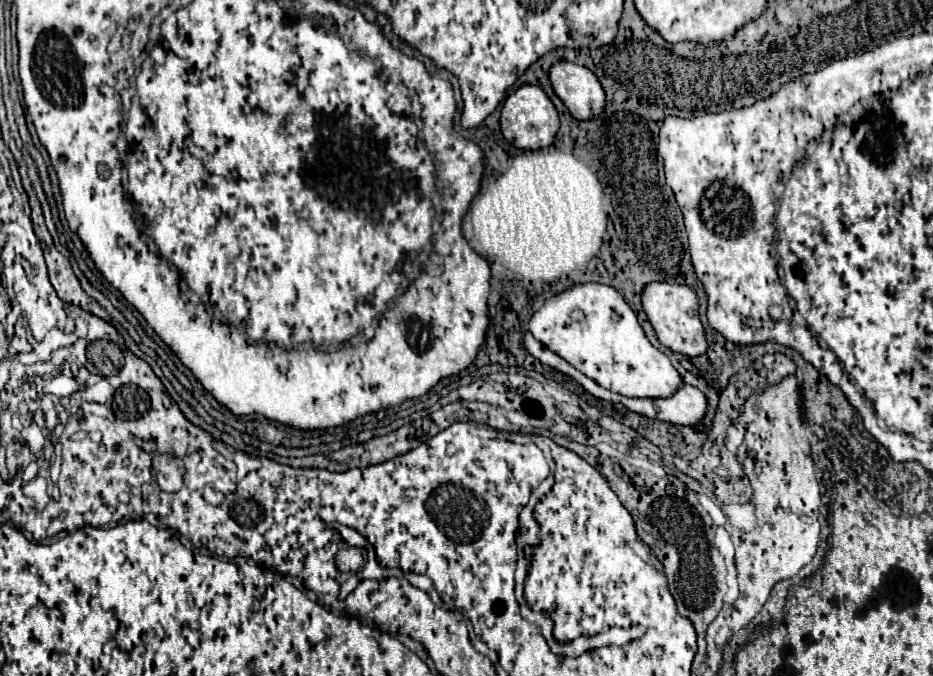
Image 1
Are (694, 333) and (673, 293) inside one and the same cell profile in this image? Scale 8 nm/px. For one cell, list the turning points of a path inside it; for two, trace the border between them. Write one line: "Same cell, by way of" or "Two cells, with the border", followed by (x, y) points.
Same cell, by way of (692, 331)

